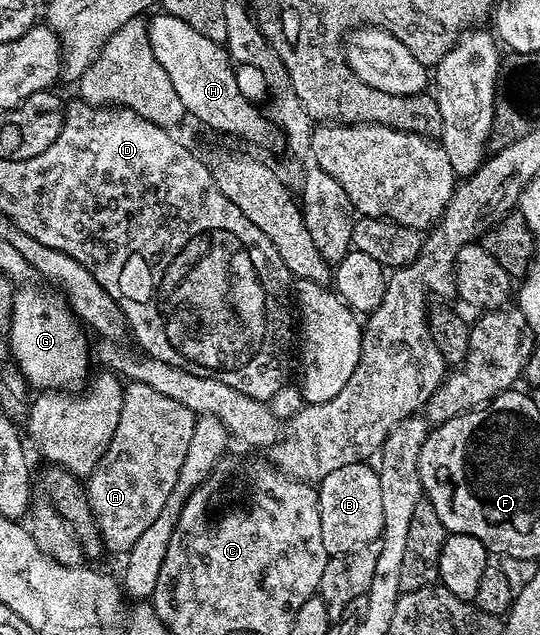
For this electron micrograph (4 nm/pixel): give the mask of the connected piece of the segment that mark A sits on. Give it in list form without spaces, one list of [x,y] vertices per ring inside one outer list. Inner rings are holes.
[[[128,382],[124,386],[121,421],[117,421],[117,429],[113,429],[113,441],[109,441],[109,449],[105,449],[101,461],[85,483],[89,505],[93,509],[104,548],[108,552],[128,552],[137,537],[157,519],[161,507],[165,505],[177,482],[181,465],[184,464],[196,418],[194,413],[185,409],[185,405],[181,405],[181,401],[173,401],[173,397],[165,397],[165,393],[149,389],[149,385]]]

